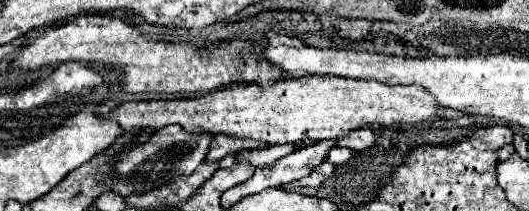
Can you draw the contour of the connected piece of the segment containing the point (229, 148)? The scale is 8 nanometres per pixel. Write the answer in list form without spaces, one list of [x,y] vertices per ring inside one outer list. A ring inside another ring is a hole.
[[[217,134],[217,138],[213,138],[211,146],[209,146],[209,154],[205,156],[205,162],[219,162],[221,158],[225,158],[227,154],[233,152],[241,152],[245,148],[267,148],[267,142],[253,142],[249,138],[229,138],[227,134]]]

